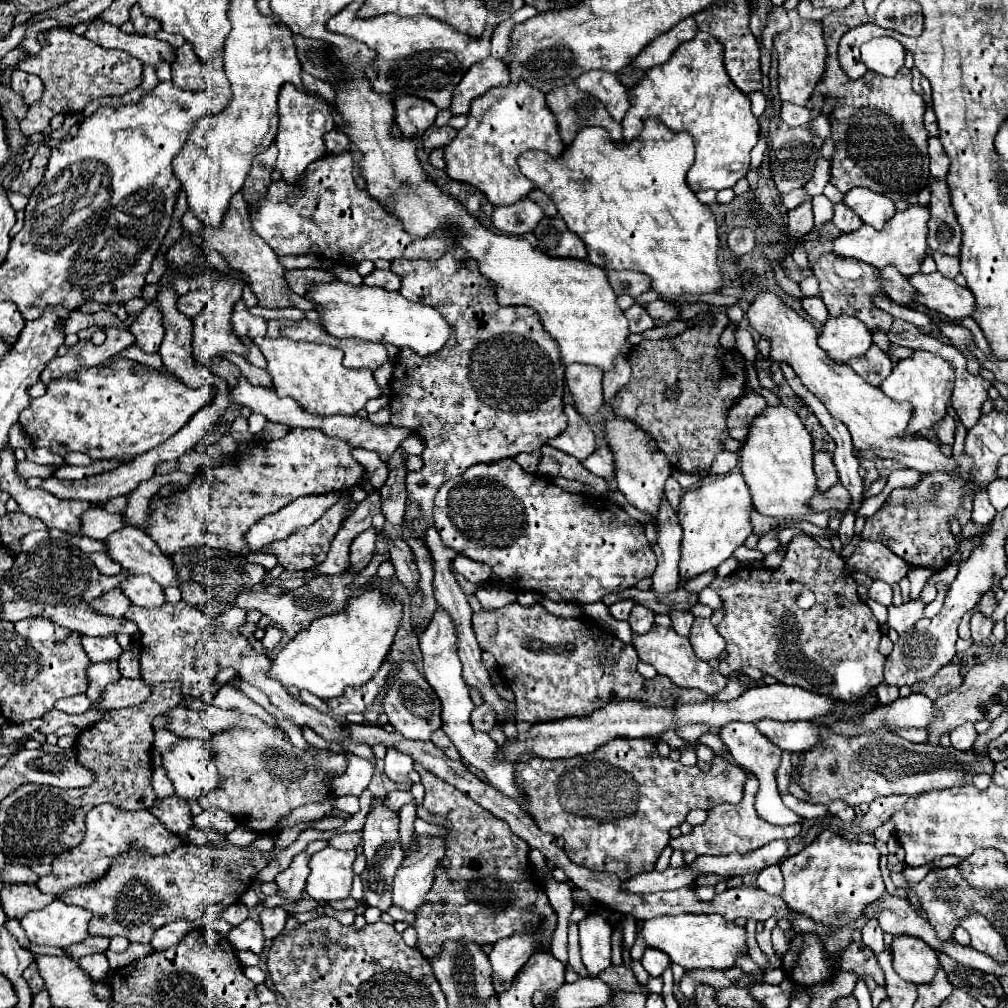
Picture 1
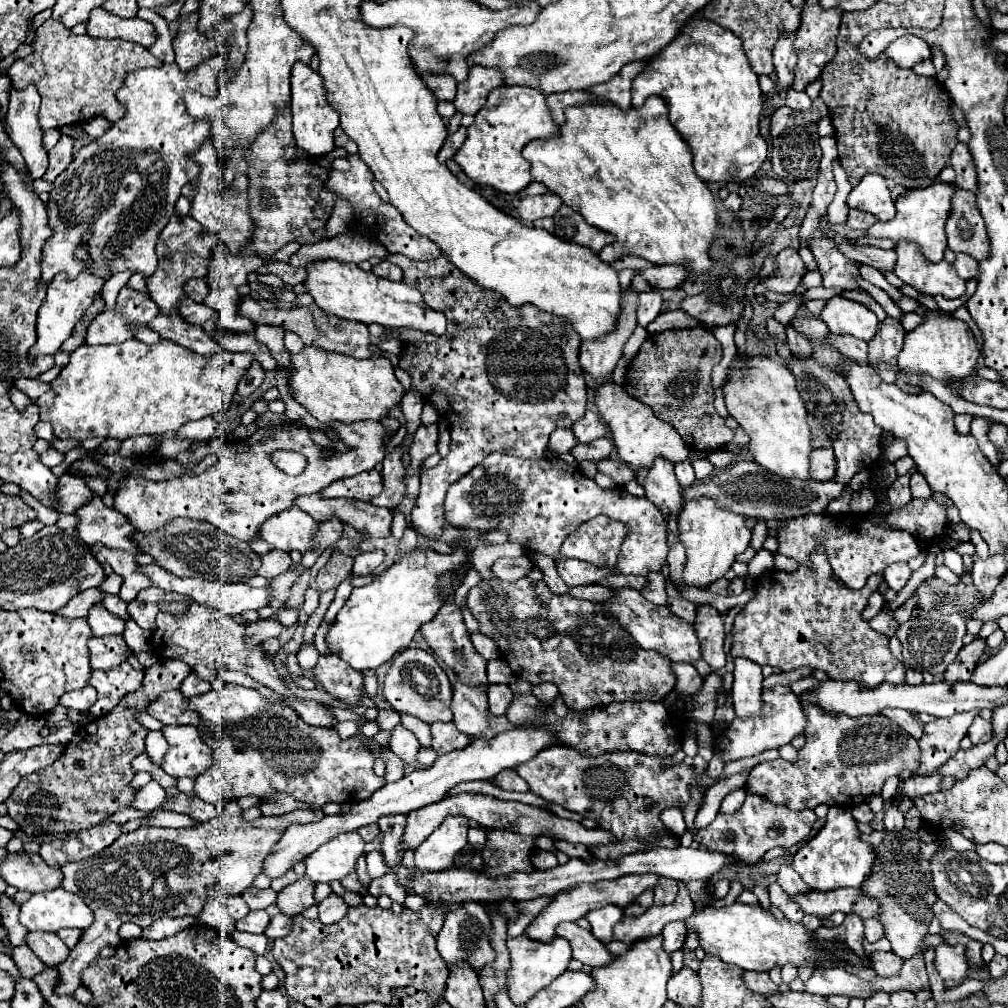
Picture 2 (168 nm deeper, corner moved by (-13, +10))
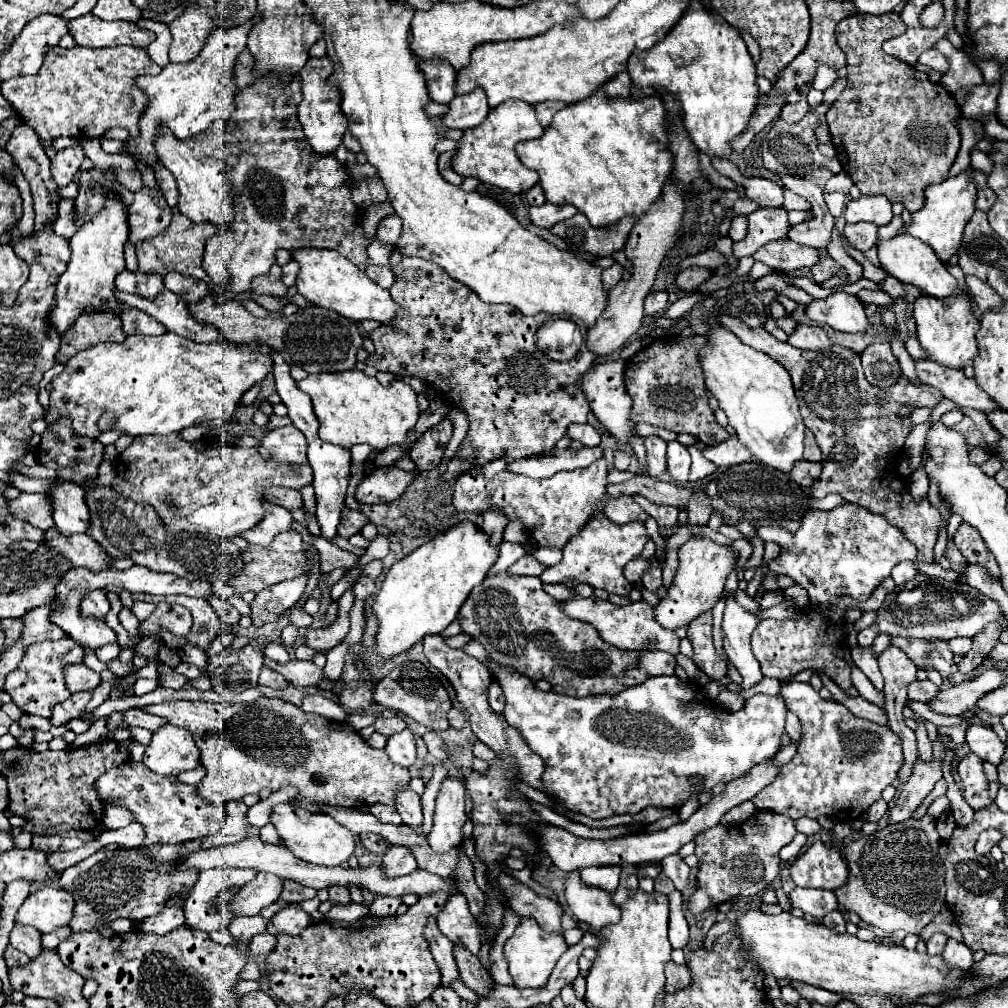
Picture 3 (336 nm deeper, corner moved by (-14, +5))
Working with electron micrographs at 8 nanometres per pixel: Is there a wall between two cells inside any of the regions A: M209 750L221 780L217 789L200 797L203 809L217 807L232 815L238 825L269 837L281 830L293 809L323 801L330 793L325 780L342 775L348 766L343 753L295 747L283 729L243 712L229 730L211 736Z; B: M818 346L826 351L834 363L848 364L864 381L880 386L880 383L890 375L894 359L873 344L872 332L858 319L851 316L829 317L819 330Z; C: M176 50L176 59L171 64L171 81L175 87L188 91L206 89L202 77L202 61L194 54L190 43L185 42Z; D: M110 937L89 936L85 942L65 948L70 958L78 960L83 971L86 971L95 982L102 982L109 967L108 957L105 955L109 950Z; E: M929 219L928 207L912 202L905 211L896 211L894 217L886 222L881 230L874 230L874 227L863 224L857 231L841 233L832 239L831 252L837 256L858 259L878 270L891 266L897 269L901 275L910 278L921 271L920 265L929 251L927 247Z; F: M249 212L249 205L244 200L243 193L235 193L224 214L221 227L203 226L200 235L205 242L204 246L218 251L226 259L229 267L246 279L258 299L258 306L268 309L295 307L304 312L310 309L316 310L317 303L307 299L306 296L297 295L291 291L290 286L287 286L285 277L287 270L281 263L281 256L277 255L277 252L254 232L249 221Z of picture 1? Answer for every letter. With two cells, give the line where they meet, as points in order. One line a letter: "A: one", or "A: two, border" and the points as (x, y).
A: one
B: two, border (873, 344), (862, 356), (851, 358), (846, 363)
C: one
D: two, border (104, 954), (96, 952), (80, 956), (77, 959)
E: one
F: one

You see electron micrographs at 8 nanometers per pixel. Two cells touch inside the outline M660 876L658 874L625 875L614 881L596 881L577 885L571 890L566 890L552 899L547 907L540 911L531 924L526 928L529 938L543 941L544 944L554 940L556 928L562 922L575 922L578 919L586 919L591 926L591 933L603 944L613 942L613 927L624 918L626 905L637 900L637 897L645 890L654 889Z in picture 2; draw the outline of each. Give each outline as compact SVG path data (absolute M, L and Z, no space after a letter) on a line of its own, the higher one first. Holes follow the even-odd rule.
M658 874L644 875L625 875L614 881L596 881L595 883L586 883L577 885L571 890L566 890L560 895L552 899L547 907L540 911L531 924L526 928L529 938L536 941L543 941L544 944L554 940L556 936L556 928L562 922L575 922L586 916L586 913L593 909L600 909L606 905L617 905L620 908L626 908L626 905L637 900L637 897L645 890L654 889L657 885L660 876Z
M606 905L586 913L586 919L591 926L591 933L603 944L613 942L613 927L624 918L624 908L617 905Z

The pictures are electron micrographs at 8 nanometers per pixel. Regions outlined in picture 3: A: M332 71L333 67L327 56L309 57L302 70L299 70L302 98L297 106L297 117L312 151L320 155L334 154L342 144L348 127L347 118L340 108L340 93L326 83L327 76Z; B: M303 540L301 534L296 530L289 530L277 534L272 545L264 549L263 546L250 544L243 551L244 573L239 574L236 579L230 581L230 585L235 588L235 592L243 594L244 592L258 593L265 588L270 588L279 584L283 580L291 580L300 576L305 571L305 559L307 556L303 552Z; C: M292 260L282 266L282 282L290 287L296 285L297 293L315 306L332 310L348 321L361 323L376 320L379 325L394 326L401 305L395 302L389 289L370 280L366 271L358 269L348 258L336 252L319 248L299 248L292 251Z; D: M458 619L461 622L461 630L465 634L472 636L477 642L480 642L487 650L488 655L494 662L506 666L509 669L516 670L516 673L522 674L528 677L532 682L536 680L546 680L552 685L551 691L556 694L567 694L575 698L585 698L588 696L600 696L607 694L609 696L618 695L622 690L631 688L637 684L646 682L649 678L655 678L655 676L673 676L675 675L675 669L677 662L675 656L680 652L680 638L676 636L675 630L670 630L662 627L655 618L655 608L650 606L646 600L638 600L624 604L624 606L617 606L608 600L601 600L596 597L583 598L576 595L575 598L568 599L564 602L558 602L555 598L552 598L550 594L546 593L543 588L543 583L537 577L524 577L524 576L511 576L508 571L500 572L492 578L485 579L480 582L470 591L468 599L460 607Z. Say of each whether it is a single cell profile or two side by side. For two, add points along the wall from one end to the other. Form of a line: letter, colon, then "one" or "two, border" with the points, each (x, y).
A: one
B: one
C: two, border (292, 259), (298, 265), (295, 283)
D: two, border (561, 602), (568, 615), (589, 622), (602, 638), (621, 649), (657, 649), (674, 656)

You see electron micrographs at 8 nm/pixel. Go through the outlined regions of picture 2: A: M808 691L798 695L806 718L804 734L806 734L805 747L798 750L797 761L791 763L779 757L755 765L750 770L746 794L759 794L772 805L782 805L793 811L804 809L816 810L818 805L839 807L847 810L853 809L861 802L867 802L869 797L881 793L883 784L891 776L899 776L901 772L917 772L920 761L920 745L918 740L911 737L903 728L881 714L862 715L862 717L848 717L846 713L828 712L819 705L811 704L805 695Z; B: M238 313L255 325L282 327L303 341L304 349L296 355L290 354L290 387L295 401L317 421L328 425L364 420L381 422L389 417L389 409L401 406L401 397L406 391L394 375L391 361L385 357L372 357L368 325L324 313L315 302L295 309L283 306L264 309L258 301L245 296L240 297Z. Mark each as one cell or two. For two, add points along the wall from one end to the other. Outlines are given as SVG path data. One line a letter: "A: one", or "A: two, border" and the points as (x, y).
A: one
B: two, border (305, 346), (325, 349), (330, 352), (339, 352), (356, 358), (371, 357)

